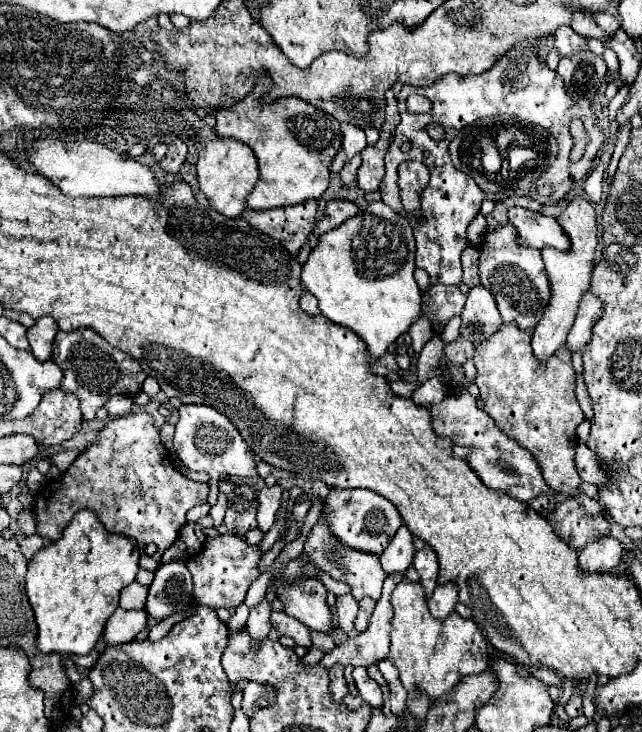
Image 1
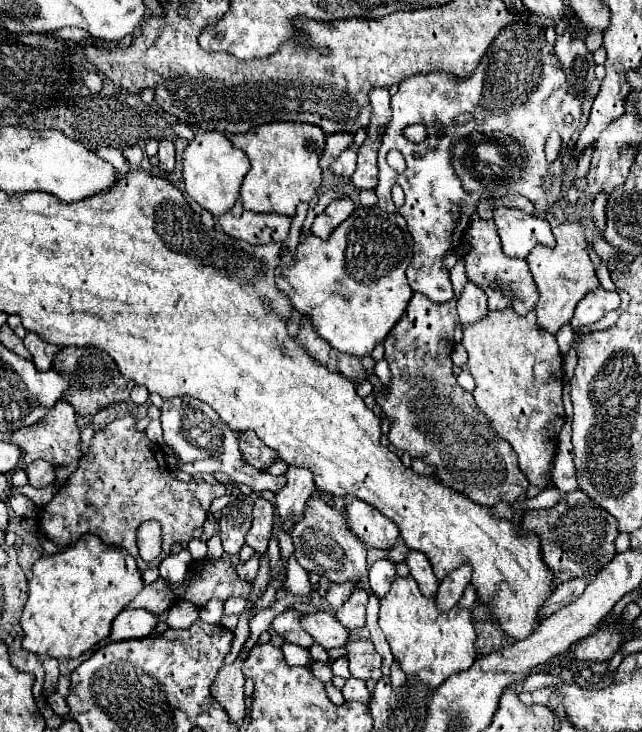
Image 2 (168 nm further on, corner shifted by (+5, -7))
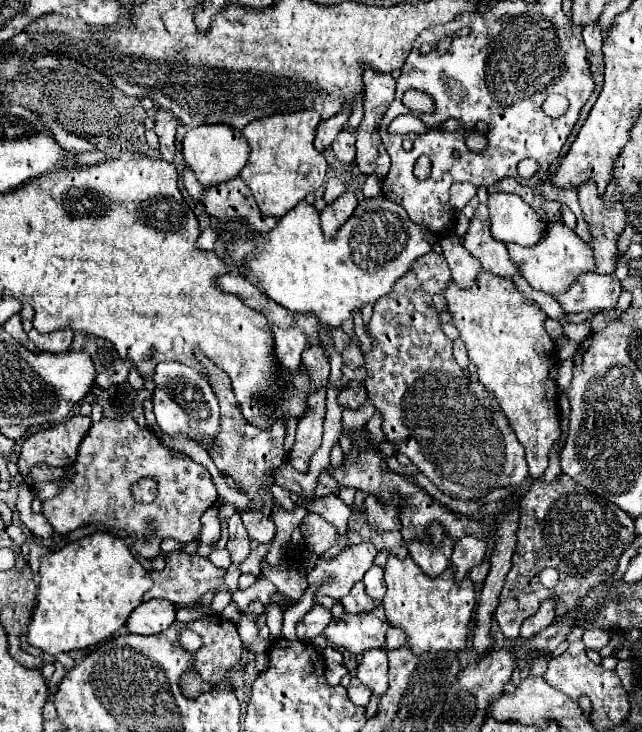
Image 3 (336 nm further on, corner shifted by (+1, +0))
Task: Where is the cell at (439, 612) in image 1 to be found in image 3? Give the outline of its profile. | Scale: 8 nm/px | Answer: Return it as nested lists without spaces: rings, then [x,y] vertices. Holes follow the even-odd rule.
[[[471,534],[457,540],[453,554],[451,554],[451,566],[455,570],[455,574],[453,574],[455,580],[461,582],[471,572],[471,568],[481,564],[485,552],[487,552],[487,544]]]

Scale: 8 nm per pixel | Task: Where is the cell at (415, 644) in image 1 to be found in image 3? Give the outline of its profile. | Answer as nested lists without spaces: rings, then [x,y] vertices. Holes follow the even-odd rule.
[[[391,556],[385,564],[385,584],[387,594],[381,602],[387,622],[393,628],[399,628],[407,636],[407,644],[415,654],[423,652],[453,652],[461,654],[467,648],[471,616],[477,604],[475,586],[465,576],[461,582],[453,580],[453,568],[447,568],[437,578],[429,578],[421,568],[407,556],[399,560]]]

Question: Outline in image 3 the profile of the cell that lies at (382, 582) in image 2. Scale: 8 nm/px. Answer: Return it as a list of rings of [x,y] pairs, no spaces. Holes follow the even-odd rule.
[[[371,566],[371,570],[365,574],[363,578],[365,582],[365,588],[367,588],[367,594],[377,602],[381,604],[383,596],[385,596],[385,584],[383,584],[383,568],[381,566]]]

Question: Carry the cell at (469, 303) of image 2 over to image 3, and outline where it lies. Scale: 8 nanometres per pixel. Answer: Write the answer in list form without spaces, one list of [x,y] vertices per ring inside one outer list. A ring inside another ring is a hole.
[[[455,234],[443,236],[441,242],[443,246],[443,256],[453,272],[453,282],[459,288],[471,288],[477,284],[479,272],[483,270],[481,264],[459,244],[459,238]]]

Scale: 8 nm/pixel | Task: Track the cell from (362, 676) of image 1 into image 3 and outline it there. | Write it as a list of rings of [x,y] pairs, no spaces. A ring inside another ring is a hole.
[[[353,682],[353,684],[349,684],[347,692],[349,692],[349,698],[351,698],[355,704],[359,704],[359,706],[367,706],[369,696],[371,696],[371,690],[369,690],[365,684]]]

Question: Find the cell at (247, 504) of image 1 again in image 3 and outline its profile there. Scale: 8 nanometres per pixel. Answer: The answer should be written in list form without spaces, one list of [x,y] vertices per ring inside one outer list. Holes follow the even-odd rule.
[[[235,512],[229,518],[229,542],[227,542],[227,550],[231,552],[231,560],[235,564],[241,564],[247,554],[249,554],[249,536],[245,532],[245,526],[241,522],[241,514]]]

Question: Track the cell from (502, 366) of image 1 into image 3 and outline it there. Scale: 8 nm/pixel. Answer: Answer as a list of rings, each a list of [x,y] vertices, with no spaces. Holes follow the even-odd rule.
[[[489,272],[479,274],[479,284],[473,286],[471,290],[461,290],[455,284],[451,284],[445,294],[447,298],[447,310],[453,314],[453,324],[459,330],[459,338],[465,342],[469,360],[477,366],[479,382],[491,390],[495,396],[497,404],[505,412],[513,432],[517,434],[517,440],[525,448],[525,458],[529,466],[531,478],[541,478],[547,462],[549,462],[549,452],[553,444],[559,440],[561,430],[559,430],[559,390],[557,390],[557,370],[559,370],[559,356],[557,356],[557,344],[555,340],[547,334],[545,322],[547,314],[531,300],[527,298],[509,278],[499,278]]]

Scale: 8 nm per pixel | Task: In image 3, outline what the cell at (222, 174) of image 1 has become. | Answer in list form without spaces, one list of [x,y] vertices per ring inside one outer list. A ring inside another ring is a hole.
[[[209,124],[209,126],[199,126],[189,130],[183,138],[181,152],[187,168],[197,176],[199,184],[203,188],[211,188],[211,184],[223,184],[239,176],[239,172],[247,164],[247,156],[251,148],[247,140],[243,140],[243,134],[239,130],[233,130],[231,126],[225,124]]]

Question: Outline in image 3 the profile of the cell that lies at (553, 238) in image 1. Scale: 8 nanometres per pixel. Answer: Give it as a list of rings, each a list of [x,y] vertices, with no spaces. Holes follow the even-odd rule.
[[[491,194],[487,208],[491,214],[491,234],[495,240],[505,242],[505,244],[515,242],[519,246],[531,246],[543,238],[547,222],[529,204],[525,204],[519,196],[515,196],[515,194]]]

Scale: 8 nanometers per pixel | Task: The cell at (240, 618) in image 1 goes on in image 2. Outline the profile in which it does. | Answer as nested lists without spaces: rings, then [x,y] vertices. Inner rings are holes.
[[[233,597],[233,599],[227,599],[225,601],[225,615],[233,615],[233,613],[241,613],[247,605],[247,599],[239,599],[239,597]]]

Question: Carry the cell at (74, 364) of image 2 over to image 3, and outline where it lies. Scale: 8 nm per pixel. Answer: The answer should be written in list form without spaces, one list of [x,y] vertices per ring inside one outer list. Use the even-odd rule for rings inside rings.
[[[75,334],[73,344],[71,344],[69,350],[85,350],[91,356],[91,360],[95,364],[95,370],[97,370],[95,384],[103,390],[127,382],[129,370],[133,368],[131,362],[123,362],[119,358],[117,350],[113,348],[113,344],[103,340],[103,338]]]

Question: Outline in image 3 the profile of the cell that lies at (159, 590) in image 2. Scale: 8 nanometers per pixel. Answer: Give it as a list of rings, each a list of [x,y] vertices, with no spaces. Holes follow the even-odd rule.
[[[171,552],[167,554],[167,566],[161,572],[151,572],[153,588],[143,596],[145,600],[151,598],[165,598],[175,606],[195,606],[197,598],[201,598],[207,592],[217,592],[223,588],[225,570],[217,568],[209,562],[209,558],[203,558],[199,554],[183,554],[183,552]]]

